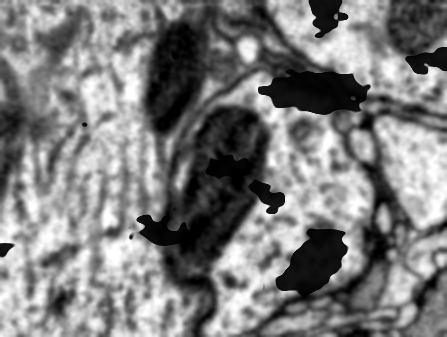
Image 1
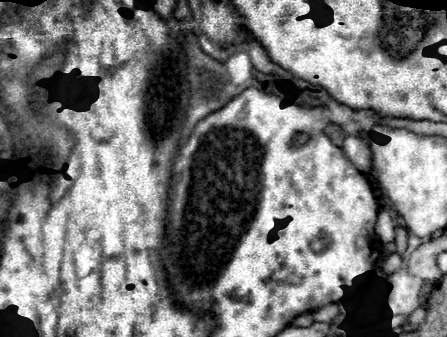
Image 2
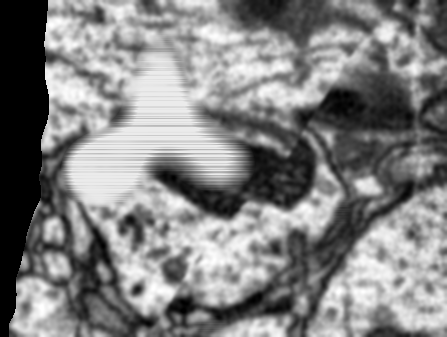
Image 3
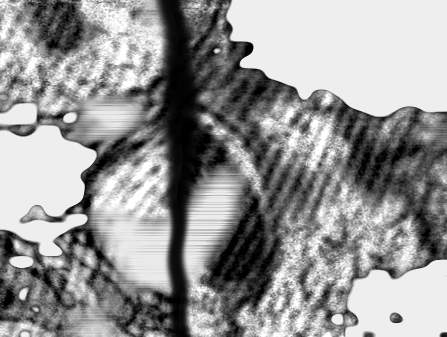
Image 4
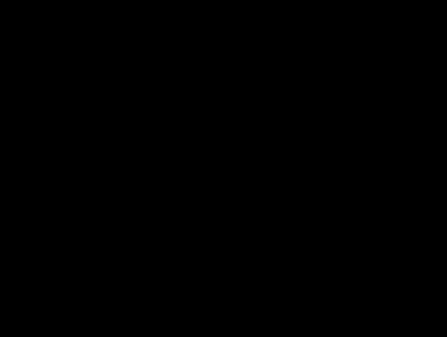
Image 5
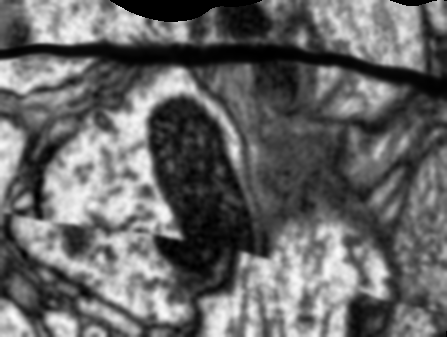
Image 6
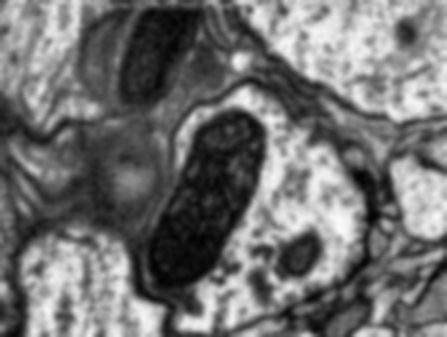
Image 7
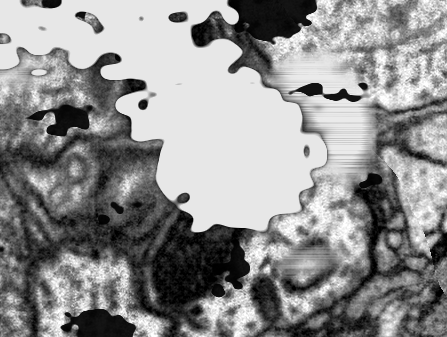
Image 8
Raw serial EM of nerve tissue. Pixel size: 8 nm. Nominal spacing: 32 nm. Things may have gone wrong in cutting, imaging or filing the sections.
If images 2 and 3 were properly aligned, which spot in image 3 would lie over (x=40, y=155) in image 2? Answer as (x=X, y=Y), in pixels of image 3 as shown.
(x=286, y=1)

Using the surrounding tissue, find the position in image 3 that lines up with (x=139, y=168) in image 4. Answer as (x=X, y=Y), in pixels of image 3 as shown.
(x=246, y=272)

